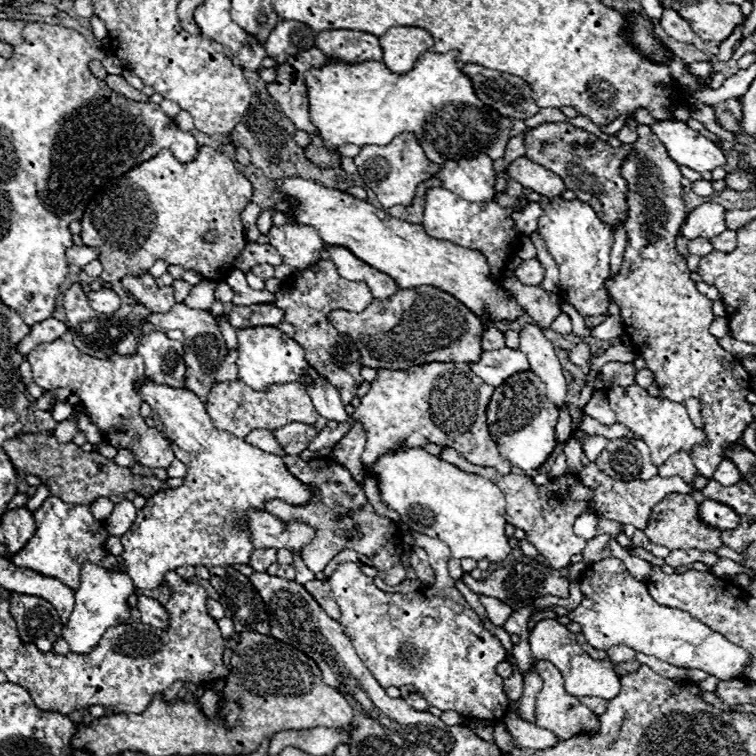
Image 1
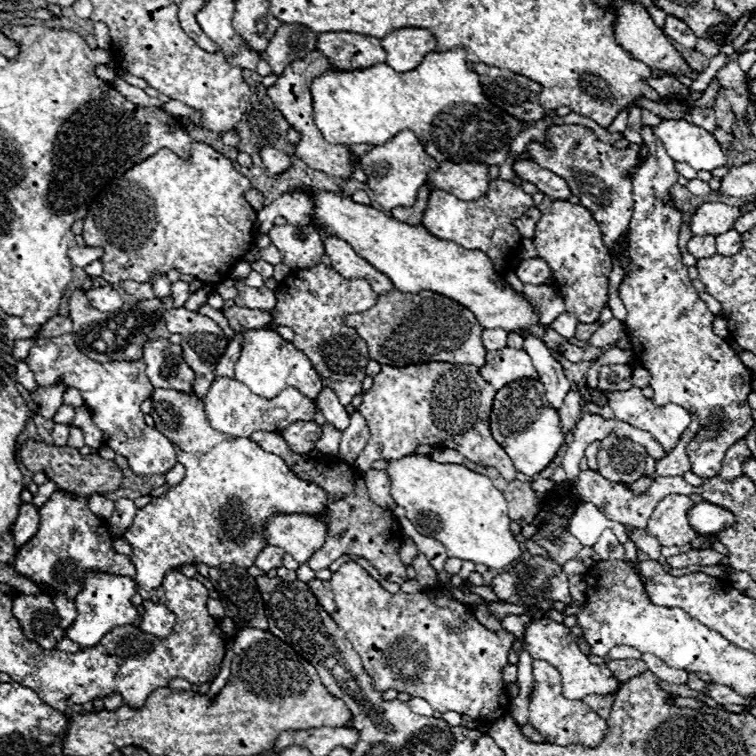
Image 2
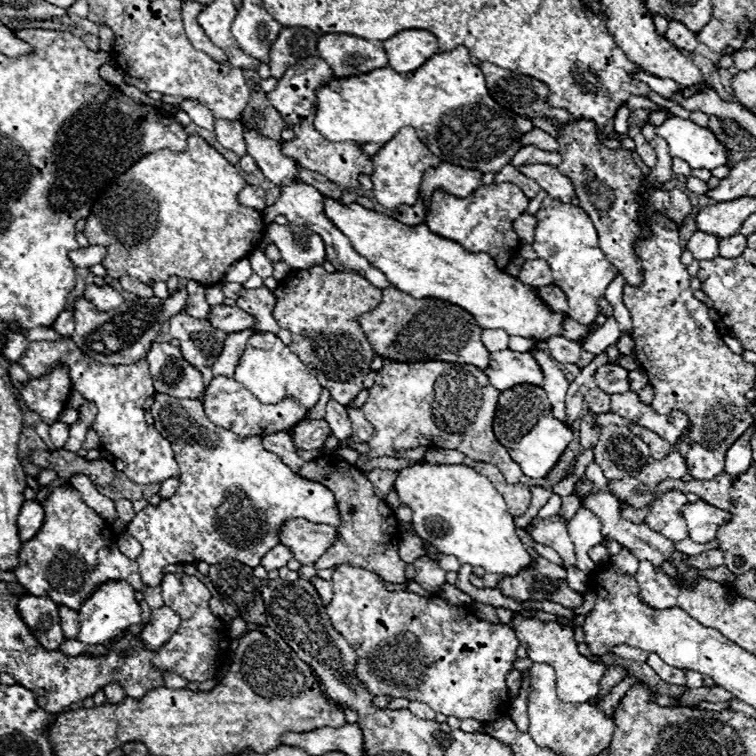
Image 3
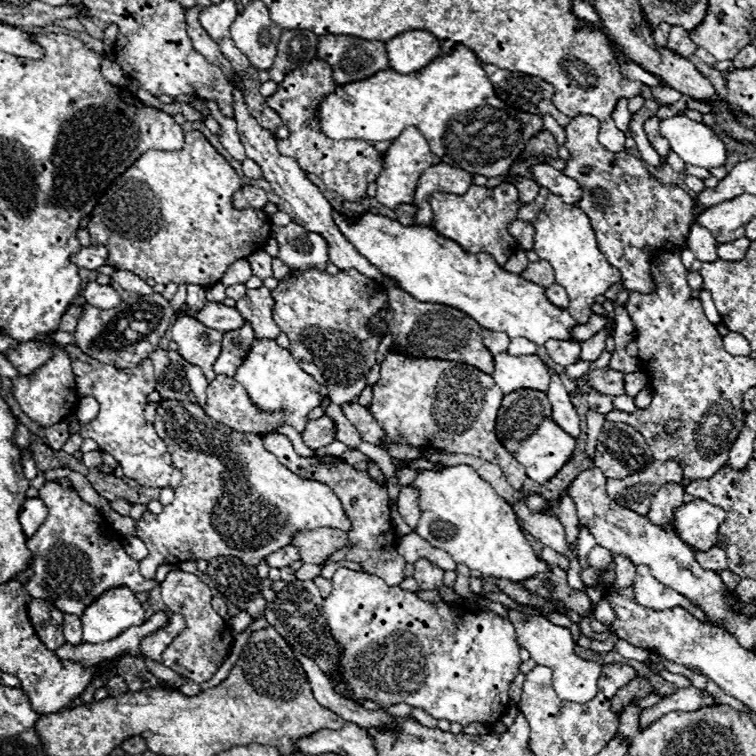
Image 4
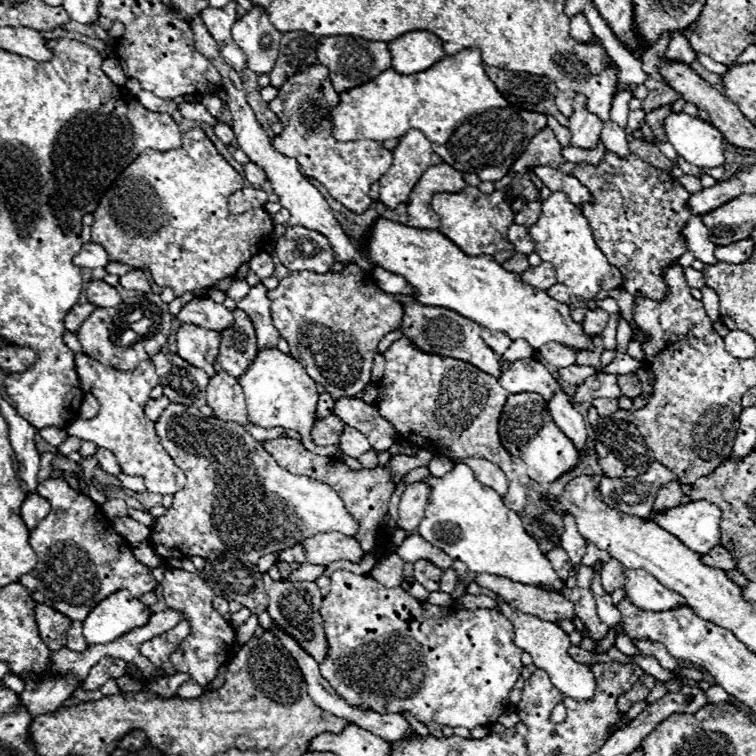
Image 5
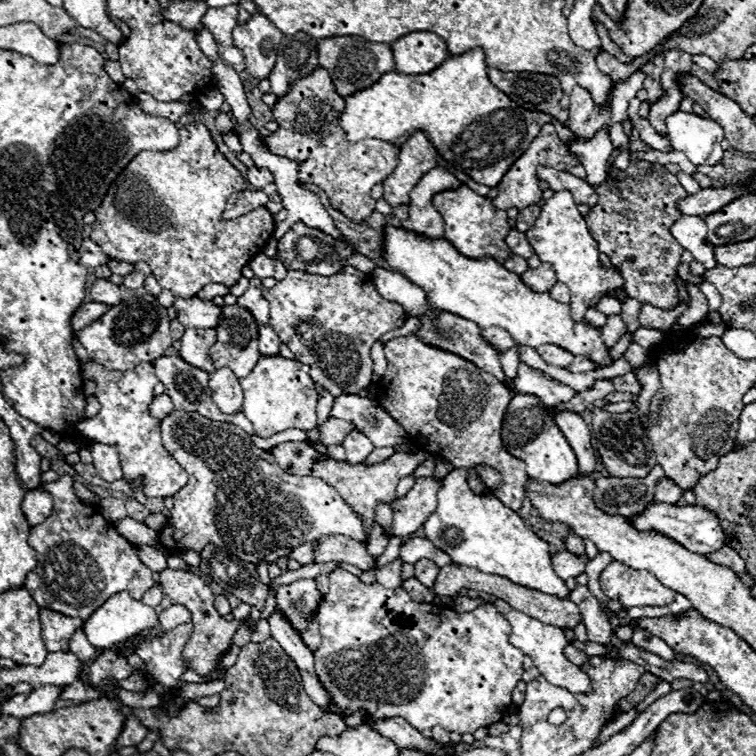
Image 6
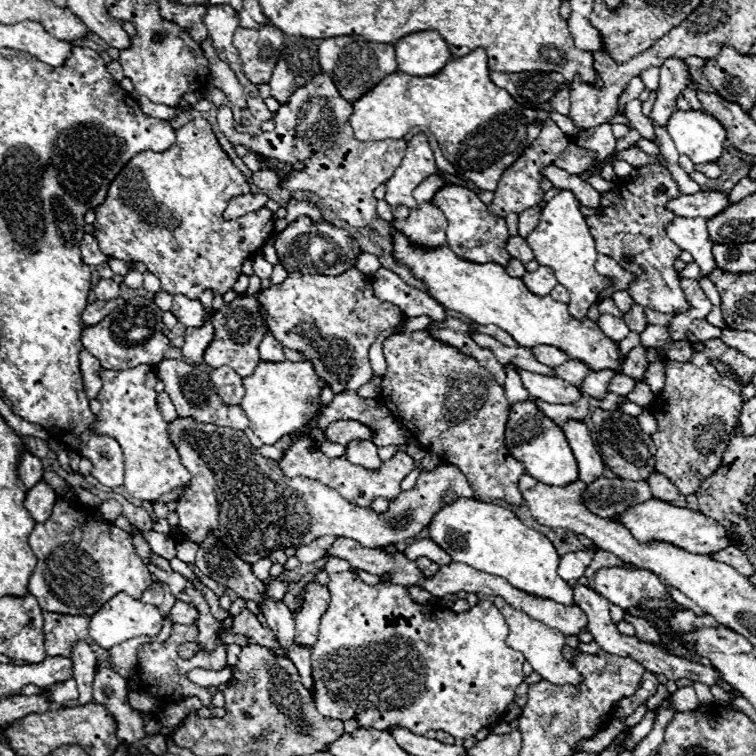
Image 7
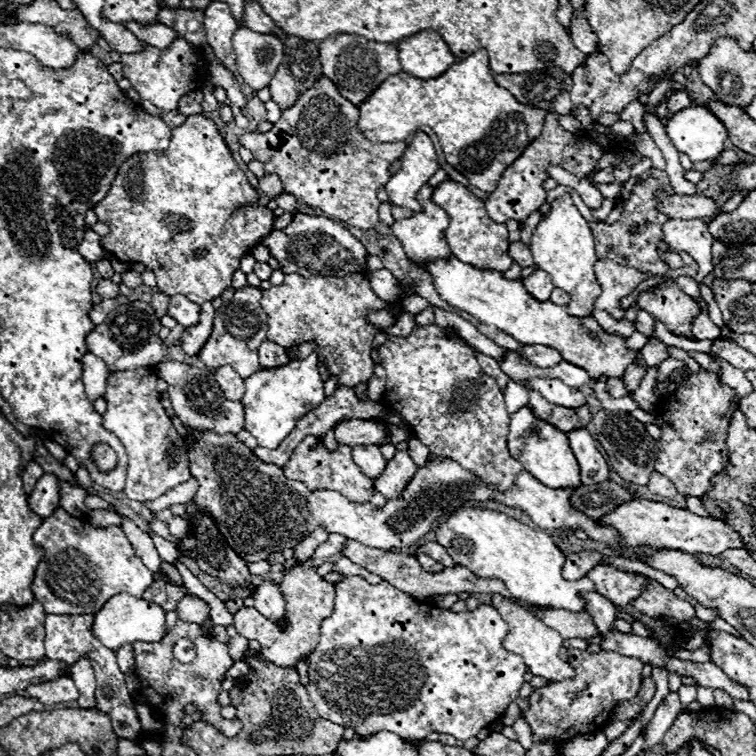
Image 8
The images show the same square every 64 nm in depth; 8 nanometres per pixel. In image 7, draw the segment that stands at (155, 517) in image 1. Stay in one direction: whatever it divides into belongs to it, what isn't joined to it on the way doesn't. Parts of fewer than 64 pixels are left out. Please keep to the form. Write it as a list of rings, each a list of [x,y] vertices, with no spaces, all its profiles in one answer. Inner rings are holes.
[[[176,418],[170,422],[170,438],[176,444],[182,464],[192,474],[190,490],[186,490],[182,500],[178,500],[178,510],[176,510],[180,518],[180,530],[178,530],[180,538],[200,544],[206,532],[212,530],[232,552],[236,552],[236,556],[240,556],[250,564],[254,564],[260,558],[268,558],[276,550],[298,548],[300,544],[308,544],[326,534],[352,538],[366,548],[386,548],[388,544],[398,544],[416,538],[430,524],[434,514],[438,514],[442,506],[450,504],[452,500],[476,498],[468,478],[454,464],[442,462],[430,472],[420,472],[412,490],[400,492],[400,496],[396,496],[390,502],[384,514],[376,514],[372,508],[358,508],[350,504],[334,488],[328,488],[316,480],[286,478],[280,466],[274,460],[260,456],[256,448],[250,446],[244,432],[240,430],[216,428],[214,424],[198,424],[192,418],[190,420]]]

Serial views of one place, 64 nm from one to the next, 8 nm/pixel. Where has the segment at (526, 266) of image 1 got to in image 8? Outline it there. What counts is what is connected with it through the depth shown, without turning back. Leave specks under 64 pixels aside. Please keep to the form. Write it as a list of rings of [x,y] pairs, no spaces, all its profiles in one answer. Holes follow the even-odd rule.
[[[534,270],[526,280],[524,280],[524,288],[528,290],[530,296],[534,296],[536,300],[544,302],[550,298],[550,292],[554,290],[554,284],[552,284],[552,278],[542,272],[542,270]]]

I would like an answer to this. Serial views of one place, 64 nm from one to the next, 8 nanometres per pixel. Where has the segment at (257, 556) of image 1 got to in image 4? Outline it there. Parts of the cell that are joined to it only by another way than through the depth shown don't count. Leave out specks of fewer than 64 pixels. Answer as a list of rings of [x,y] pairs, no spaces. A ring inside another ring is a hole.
[[[284,546],[276,552],[272,552],[272,556],[266,558],[270,568],[282,568],[282,566],[290,566],[290,562],[300,560],[300,552],[296,546]]]

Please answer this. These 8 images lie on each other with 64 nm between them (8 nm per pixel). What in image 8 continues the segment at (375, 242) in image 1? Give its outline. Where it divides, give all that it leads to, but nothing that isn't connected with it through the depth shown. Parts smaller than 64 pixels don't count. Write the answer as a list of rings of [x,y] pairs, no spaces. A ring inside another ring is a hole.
[[[458,258],[438,260],[426,268],[432,278],[436,292],[454,308],[468,312],[478,322],[496,326],[498,330],[516,338],[522,346],[526,344],[542,344],[560,352],[564,362],[576,364],[584,368],[590,378],[620,378],[626,368],[636,362],[640,350],[626,348],[626,340],[618,334],[608,334],[592,316],[576,318],[568,314],[566,306],[554,304],[550,300],[538,302],[534,300],[520,280],[506,280],[500,272],[478,270],[470,264],[460,262]]]

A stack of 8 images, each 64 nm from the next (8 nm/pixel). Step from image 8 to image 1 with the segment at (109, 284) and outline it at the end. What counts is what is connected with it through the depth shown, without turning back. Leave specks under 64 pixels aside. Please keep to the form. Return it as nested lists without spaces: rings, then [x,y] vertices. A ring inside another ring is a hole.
[[[110,288],[88,292],[88,302],[100,314],[112,314],[112,312],[116,312],[122,306],[120,296],[114,290],[110,290]]]

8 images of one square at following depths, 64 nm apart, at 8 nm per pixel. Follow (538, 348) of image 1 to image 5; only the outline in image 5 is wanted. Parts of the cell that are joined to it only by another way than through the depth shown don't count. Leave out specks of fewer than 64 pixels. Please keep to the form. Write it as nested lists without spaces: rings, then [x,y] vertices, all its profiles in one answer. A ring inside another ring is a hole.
[[[558,392],[552,398],[552,404],[548,404],[548,408],[550,408],[554,424],[568,436],[568,440],[572,440],[572,444],[578,448],[578,454],[584,456],[586,442],[588,442],[588,430],[586,430],[586,422],[582,414],[576,412],[576,408],[570,404],[570,398],[564,396],[562,392]]]

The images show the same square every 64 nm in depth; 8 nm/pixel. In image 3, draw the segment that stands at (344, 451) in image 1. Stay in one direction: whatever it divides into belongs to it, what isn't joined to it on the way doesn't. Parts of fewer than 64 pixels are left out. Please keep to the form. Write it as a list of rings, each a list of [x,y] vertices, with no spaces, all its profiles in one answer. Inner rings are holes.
[[[346,408],[350,420],[352,420],[352,428],[354,428],[354,436],[352,442],[370,442],[374,436],[374,426],[364,418],[364,412],[360,408]]]

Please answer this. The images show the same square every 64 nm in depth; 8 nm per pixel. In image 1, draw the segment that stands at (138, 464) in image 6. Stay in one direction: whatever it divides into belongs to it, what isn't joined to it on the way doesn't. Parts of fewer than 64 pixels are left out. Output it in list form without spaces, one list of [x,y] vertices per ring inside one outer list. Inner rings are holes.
[[[64,332],[64,336],[56,338],[50,344],[36,346],[26,360],[30,362],[34,382],[44,390],[54,388],[72,388],[80,396],[82,406],[86,408],[90,420],[102,430],[106,442],[116,448],[126,448],[134,454],[134,460],[146,468],[168,468],[174,460],[174,452],[170,442],[156,430],[148,428],[142,414],[140,404],[142,398],[138,396],[134,384],[144,380],[144,360],[134,356],[120,356],[114,354],[108,360],[98,360],[88,354],[82,354],[74,342],[72,332]]]

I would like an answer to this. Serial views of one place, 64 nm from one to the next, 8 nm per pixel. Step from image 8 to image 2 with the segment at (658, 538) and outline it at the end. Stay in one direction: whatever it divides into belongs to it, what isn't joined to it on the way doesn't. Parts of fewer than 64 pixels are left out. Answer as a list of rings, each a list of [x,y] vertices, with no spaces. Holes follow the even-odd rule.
[[[698,502],[688,510],[688,520],[692,524],[692,528],[696,530],[696,534],[702,536],[716,536],[720,530],[732,526],[734,514],[716,506],[716,504],[708,504],[708,502]]]

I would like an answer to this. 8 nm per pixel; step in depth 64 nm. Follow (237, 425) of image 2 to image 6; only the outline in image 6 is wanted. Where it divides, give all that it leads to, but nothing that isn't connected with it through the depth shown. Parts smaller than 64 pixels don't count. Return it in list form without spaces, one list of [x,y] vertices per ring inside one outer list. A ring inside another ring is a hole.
[[[220,368],[210,374],[210,394],[216,406],[224,414],[234,414],[242,410],[242,386],[230,368]]]

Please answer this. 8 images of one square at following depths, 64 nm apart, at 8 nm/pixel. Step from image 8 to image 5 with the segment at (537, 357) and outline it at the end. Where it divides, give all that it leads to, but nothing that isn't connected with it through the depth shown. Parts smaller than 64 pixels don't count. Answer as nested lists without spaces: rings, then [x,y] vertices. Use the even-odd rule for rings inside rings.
[[[544,344],[544,348],[540,348],[538,354],[556,368],[566,368],[576,362],[576,350],[562,344]]]

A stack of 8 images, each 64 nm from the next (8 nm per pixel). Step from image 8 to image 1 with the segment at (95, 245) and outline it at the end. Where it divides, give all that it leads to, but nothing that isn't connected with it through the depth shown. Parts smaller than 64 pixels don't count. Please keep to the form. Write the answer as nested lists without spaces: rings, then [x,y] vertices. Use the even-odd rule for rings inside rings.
[[[72,246],[66,250],[66,258],[70,264],[76,264],[76,266],[86,266],[88,262],[96,260],[100,254],[100,250],[96,248],[88,248],[88,246]]]

